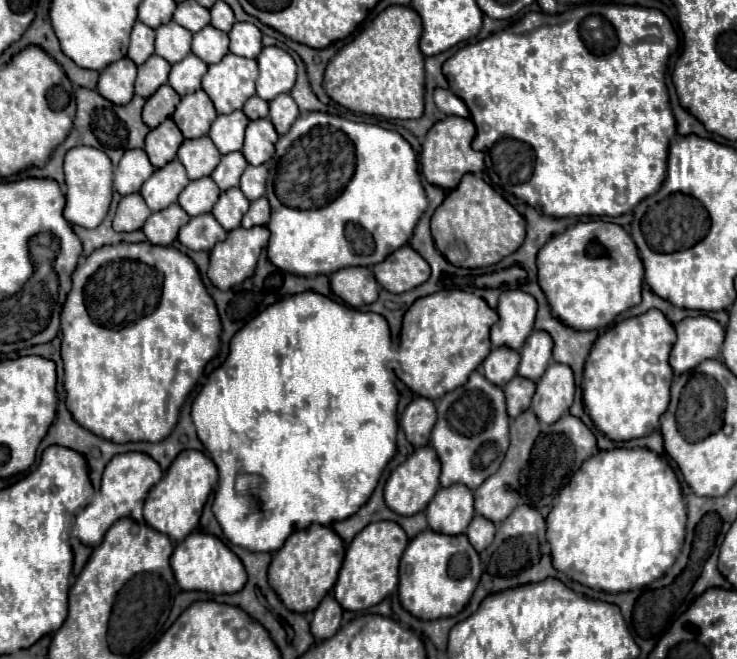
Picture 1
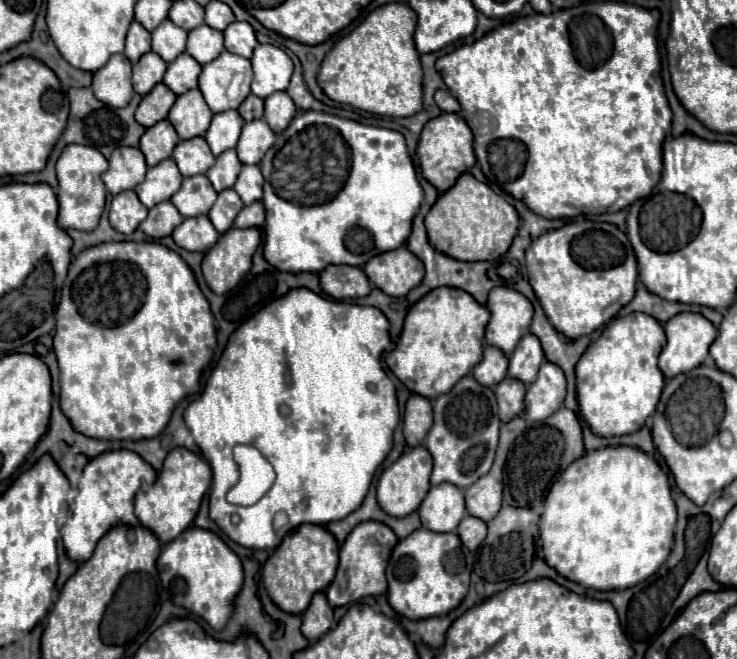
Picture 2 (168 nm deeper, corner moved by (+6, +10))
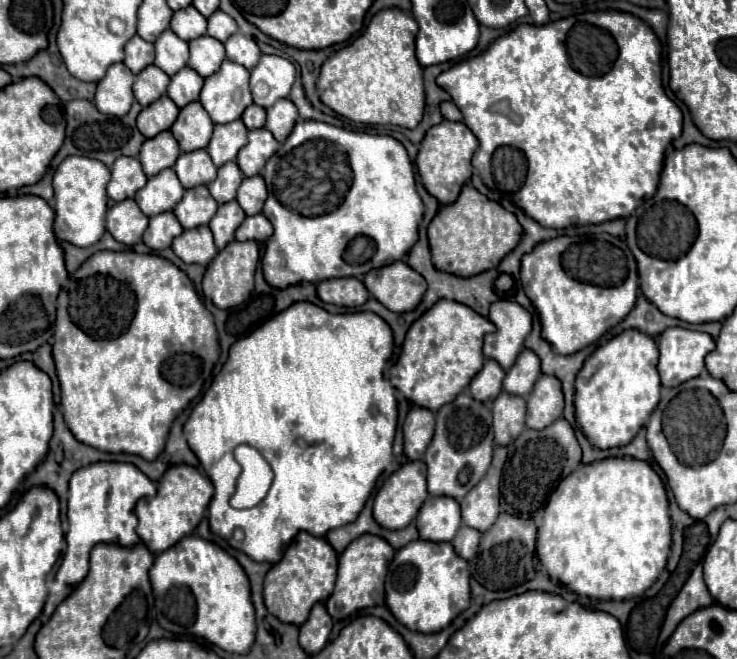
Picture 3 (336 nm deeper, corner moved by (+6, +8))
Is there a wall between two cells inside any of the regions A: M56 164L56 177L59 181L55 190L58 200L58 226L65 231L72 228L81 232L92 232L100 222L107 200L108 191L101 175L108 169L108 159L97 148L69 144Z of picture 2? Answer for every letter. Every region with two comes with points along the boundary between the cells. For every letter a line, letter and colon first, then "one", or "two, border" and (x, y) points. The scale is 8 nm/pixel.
A: one

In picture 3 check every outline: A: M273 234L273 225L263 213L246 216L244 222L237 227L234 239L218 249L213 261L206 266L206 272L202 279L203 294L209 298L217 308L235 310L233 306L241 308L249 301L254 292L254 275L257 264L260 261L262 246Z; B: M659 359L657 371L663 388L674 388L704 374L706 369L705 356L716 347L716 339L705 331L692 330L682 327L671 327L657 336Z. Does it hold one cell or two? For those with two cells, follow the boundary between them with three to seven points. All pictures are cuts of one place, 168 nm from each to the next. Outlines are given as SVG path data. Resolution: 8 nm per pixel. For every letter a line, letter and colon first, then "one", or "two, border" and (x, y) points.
A: two, border (234, 239), (254, 239), (261, 244)
B: one

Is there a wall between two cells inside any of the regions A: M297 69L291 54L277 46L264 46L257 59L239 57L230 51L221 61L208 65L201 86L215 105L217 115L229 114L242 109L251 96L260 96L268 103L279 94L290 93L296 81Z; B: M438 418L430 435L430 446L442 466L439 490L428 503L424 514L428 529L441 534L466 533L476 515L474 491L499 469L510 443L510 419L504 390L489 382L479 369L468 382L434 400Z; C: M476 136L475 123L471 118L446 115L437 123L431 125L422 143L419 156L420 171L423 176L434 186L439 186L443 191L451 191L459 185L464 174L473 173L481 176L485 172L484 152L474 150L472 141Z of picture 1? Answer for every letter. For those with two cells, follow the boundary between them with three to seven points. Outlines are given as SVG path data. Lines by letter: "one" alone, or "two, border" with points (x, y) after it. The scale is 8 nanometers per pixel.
A: two, border (257, 59), (258, 75), (254, 81), (256, 94)
B: two, border (440, 487), (457, 482), (463, 483), (473, 491)
C: one

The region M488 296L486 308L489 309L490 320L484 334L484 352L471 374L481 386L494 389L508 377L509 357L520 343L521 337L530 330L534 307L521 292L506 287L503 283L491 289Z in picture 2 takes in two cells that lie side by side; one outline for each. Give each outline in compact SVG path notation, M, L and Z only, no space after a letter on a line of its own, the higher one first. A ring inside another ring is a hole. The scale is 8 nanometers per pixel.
M503 283L491 289L488 296L486 308L490 320L484 343L499 348L509 359L521 337L530 330L534 307L521 292Z
M484 345L482 359L472 370L473 379L478 384L494 389L508 377L509 359L494 346Z

